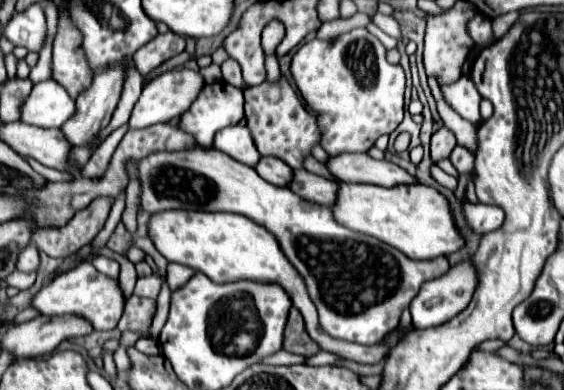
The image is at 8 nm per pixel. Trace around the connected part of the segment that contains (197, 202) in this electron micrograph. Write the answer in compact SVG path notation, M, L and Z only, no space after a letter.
M188 147L182 151L156 151L140 161L140 209L148 213L166 209L230 211L266 227L280 243L286 259L302 275L308 295L318 309L320 327L344 341L374 345L400 323L402 309L412 303L422 283L450 269L446 257L414 261L398 249L338 225L330 207L304 201L288 187L276 187L230 155L214 147Z

